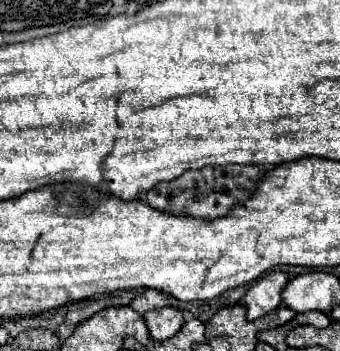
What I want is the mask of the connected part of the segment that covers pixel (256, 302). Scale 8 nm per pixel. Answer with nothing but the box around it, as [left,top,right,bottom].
[244,270,288,320]

